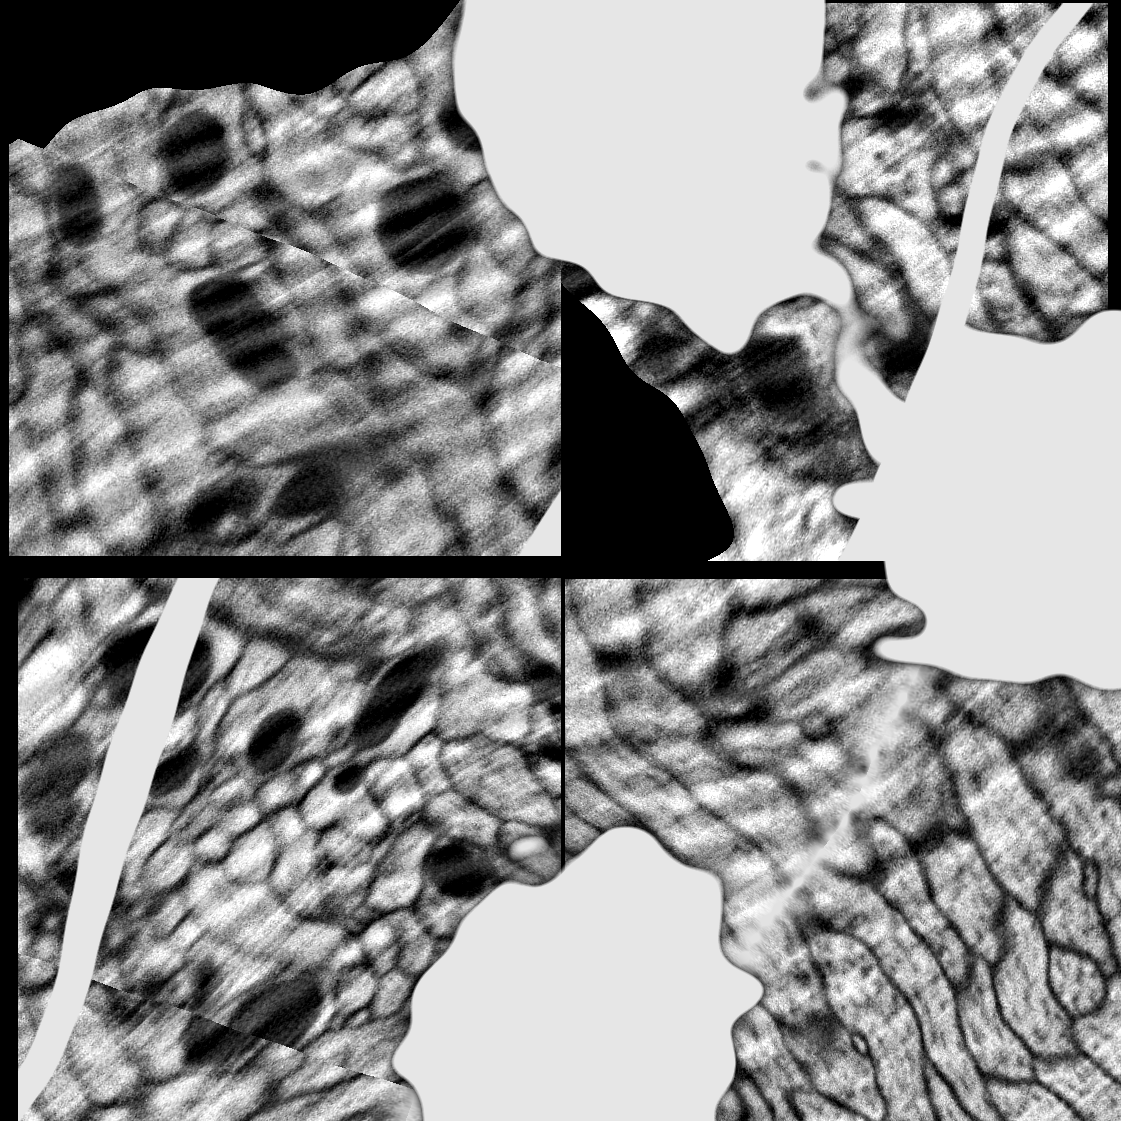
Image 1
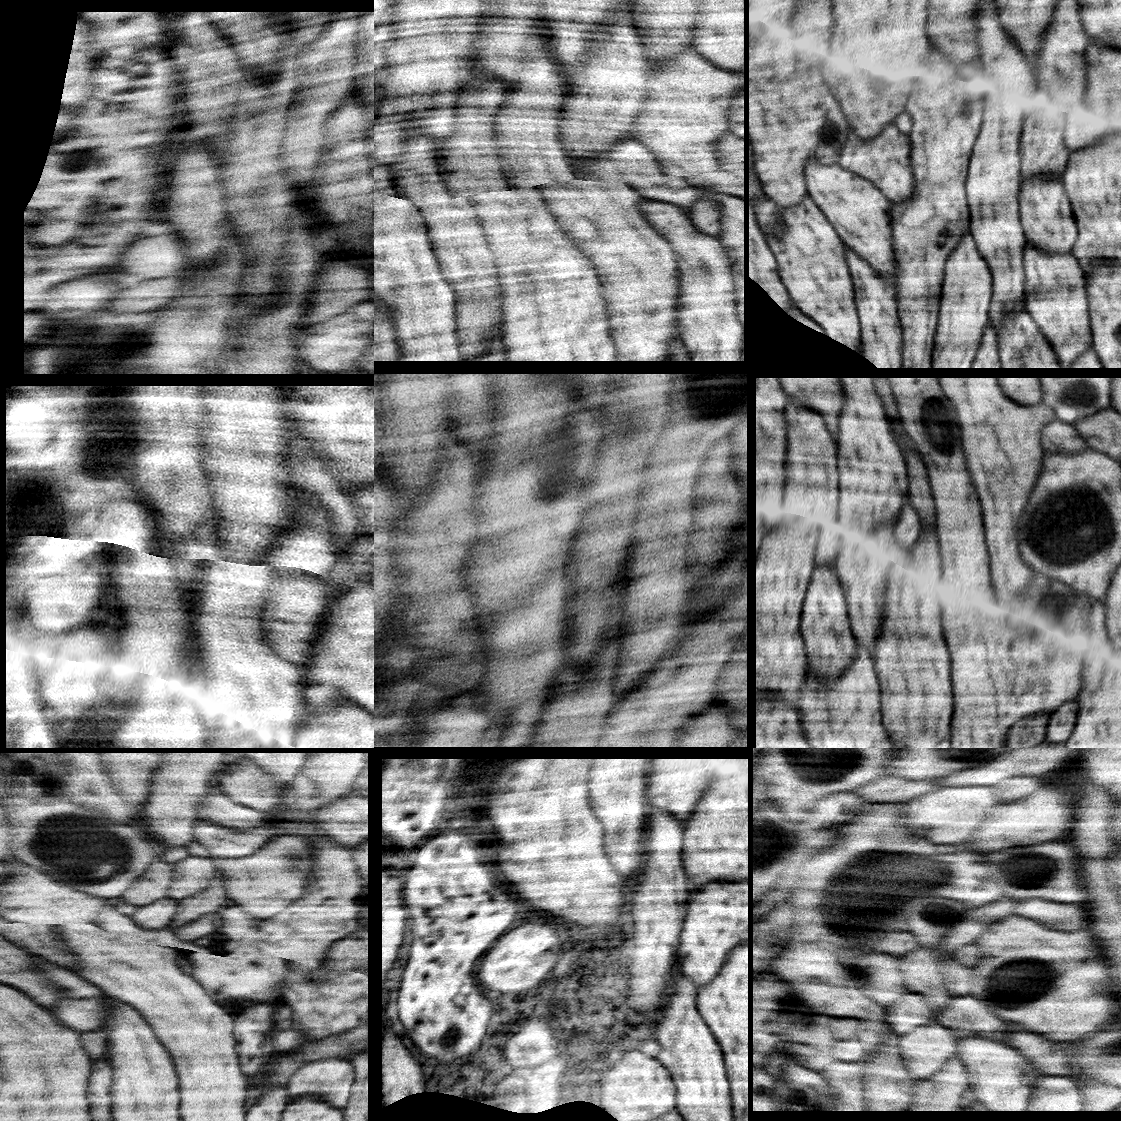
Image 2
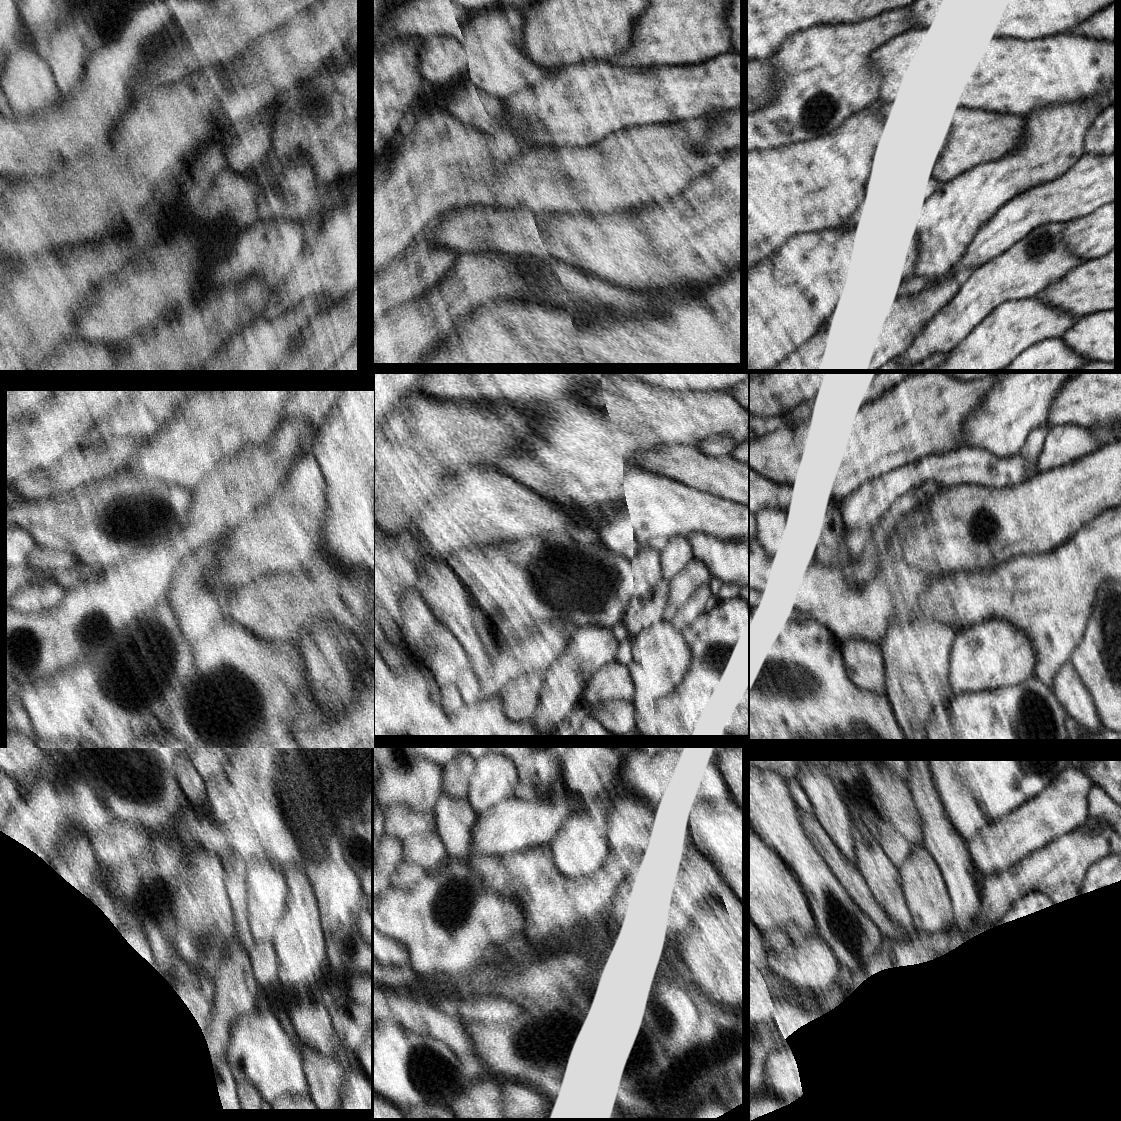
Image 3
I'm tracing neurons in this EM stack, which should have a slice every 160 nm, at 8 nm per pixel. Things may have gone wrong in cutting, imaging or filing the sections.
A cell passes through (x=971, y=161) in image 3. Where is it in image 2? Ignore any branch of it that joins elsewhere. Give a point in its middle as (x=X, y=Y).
(x=883, y=162)

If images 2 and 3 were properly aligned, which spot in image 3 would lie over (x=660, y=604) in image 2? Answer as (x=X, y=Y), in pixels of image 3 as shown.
(x=275, y=550)

